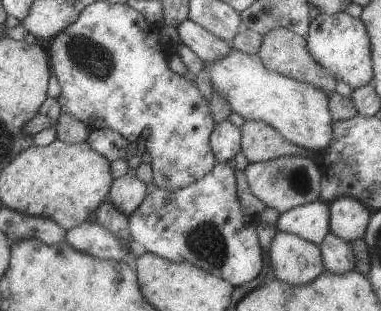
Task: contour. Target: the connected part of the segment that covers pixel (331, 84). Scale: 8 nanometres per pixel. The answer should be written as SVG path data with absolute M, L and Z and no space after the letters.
M275 28L268 31L268 34L263 36L259 57L269 71L280 73L281 75L302 81L320 90L323 90L329 98L336 93L337 78L326 70L320 63L312 58L312 54L307 47L306 37L297 35L295 32L285 28Z

